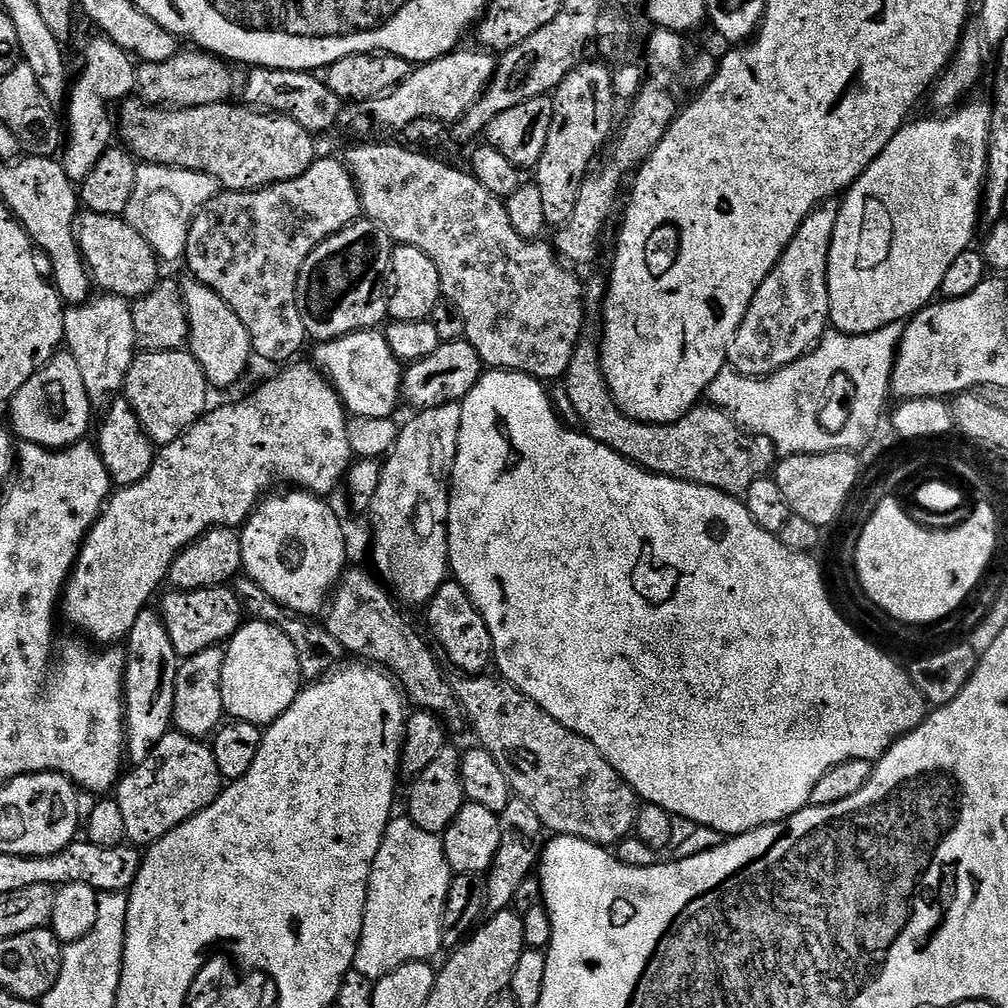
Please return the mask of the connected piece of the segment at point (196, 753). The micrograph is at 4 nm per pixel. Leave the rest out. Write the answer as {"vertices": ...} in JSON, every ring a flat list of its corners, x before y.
{"vertices":[[170,730,154,746,149,756,131,769,133,772,123,777,114,789,114,799,122,806,122,819,126,822,126,834,133,845,151,846,161,840,170,830,184,824,192,816,197,816,216,801,222,791,222,777,218,770,218,762,214,758,211,747,203,739,186,736,183,732]]}

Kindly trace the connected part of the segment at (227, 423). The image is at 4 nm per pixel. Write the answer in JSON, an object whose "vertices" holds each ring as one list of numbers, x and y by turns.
{"vertices":[[305,362,305,364,296,364,293,366,293,368,286,369,285,372,281,374,281,376,276,376,273,378,273,380,266,381,265,384,262,385,261,388,253,394,253,396,248,396,245,398,245,400,238,401,236,405,224,404,221,406,221,408,215,408,216,407,213,407,211,411,209,411,205,416,203,416,203,418,200,421,198,421,198,423,195,424,195,426,193,426,192,429,190,429,189,432,184,433,184,435,181,436,180,439,176,440,172,444,161,447,159,451,157,451,156,461,152,463,152,469,150,470,150,474,146,478,142,478,142,482,138,482,134,486,130,486,129,488,119,489,119,491,117,491,115,495,113,495,111,499,109,499,104,511,100,514,99,520,96,521,96,525,93,526,91,532,88,533,87,539,85,539,84,543,81,545,80,554,76,557,76,567,72,569,71,577,64,589,64,594,62,597,62,616,63,619,65,616,65,618,68,619,74,627,81,628,81,630,84,631,86,635,93,636,93,638,96,639,98,643,100,643,97,645,112,646,115,645,117,642,123,641,125,637,127,637,127,634,130,631,130,629,134,626,134,622,138,622,138,614,142,614,149,607,148,599,150,599,151,596,159,590,160,583,163,585,165,581,167,581,168,571,172,568,172,563,176,561,177,556,179,556,180,553,188,547,188,545,193,544,195,540,199,540,201,536,205,536,207,532,211,532,213,528,230,528,236,530,243,526,247,522,249,516,251,516,252,513,256,511,261,501,263,501,265,497,267,497,269,493,273,491,272,483,288,484,284,486,291,486,293,489,310,492,321,498,324,498,329,495,327,492,334,491,335,488,339,486,339,484,341,487,342,481,345,479,345,477,347,477,348,469,351,468,354,463,352,447,350,446,350,434,348,433,348,422,350,419,349,413,346,411,344,403,341,402,340,395,337,394,335,388,333,388,332,381,329,380,328,377,325,376,319,368,313,366,311,363]]}

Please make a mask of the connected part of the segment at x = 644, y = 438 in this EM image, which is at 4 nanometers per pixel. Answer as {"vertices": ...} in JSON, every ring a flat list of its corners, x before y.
{"vertices":[[581,338,574,358,564,371,562,385,581,420,583,431,602,446,625,456,633,464,676,480,691,480,707,488,718,488,727,496,743,497,754,482,765,479,778,463,778,453,765,436,754,436,739,428,719,408,697,406,673,424,644,424,631,420,614,402,600,365,600,346,595,339]]}

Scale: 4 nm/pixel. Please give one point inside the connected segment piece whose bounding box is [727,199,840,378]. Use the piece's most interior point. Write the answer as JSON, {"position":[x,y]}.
{"position":[787,317]}

